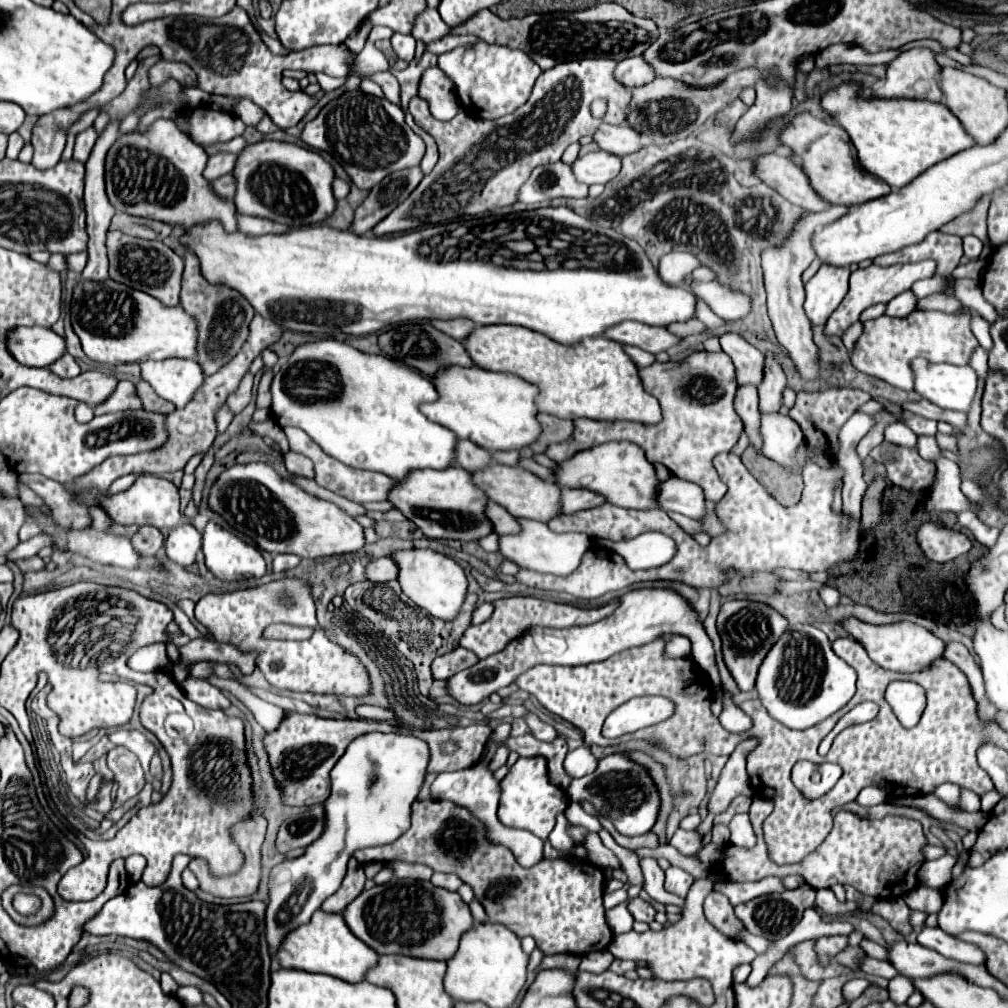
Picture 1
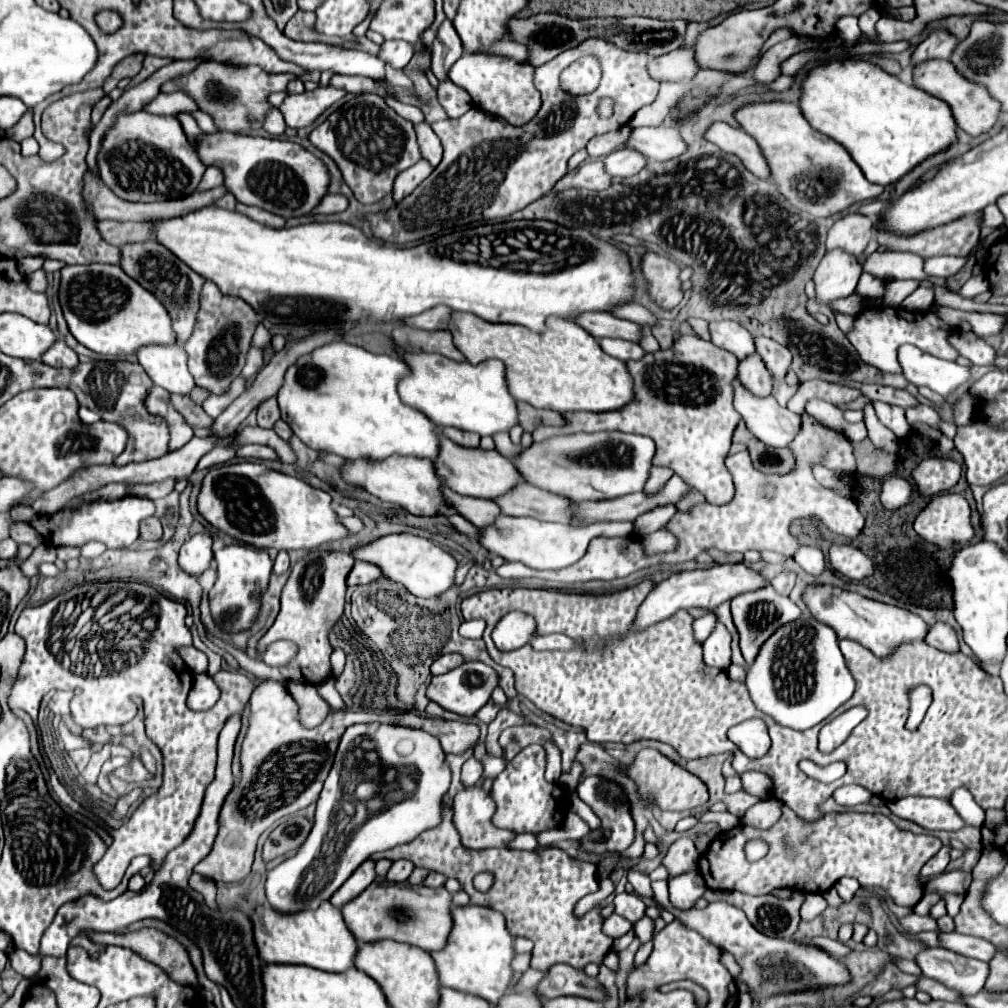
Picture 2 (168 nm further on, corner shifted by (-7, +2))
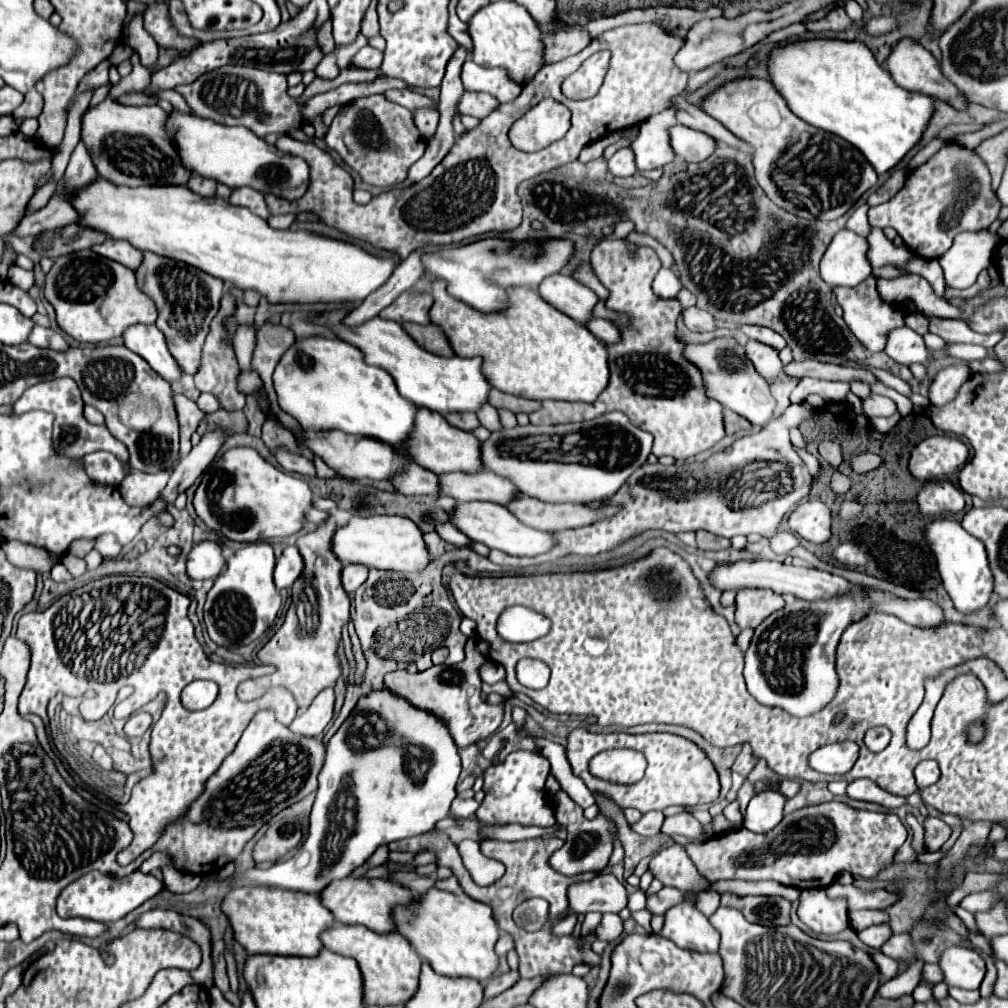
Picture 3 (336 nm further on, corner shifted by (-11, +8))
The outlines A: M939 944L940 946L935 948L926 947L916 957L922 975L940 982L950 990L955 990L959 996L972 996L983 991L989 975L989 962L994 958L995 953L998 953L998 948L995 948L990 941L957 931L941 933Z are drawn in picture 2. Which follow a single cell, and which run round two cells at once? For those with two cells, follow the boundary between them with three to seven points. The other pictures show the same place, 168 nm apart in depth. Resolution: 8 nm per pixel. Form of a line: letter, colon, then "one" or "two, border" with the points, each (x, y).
A: two, border (940, 945), (954, 952), (988, 963)

